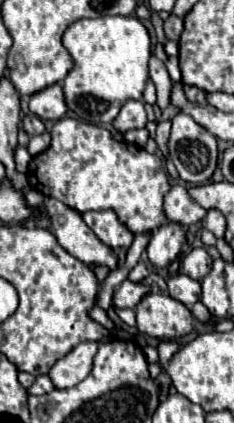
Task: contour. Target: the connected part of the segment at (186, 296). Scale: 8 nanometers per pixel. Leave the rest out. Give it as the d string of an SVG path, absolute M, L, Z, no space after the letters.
M177 273L173 275L169 281L167 281L167 287L169 287L169 295L177 301L181 301L183 305L187 307L193 307L199 297L201 297L201 285L199 281L183 275L183 273Z

